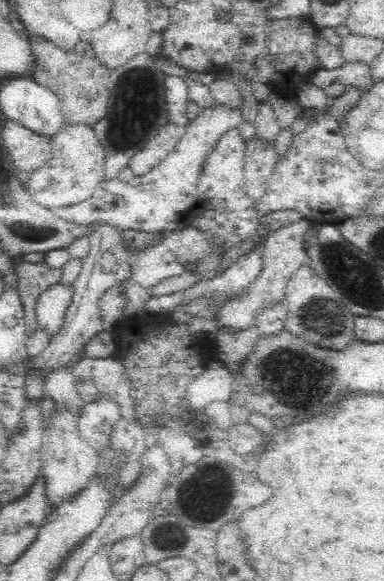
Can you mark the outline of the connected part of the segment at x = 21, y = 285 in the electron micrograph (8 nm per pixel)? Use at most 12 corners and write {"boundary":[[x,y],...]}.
{"boundary":[[33,260],[17,264],[26,334],[38,326],[36,302],[62,270]]}

